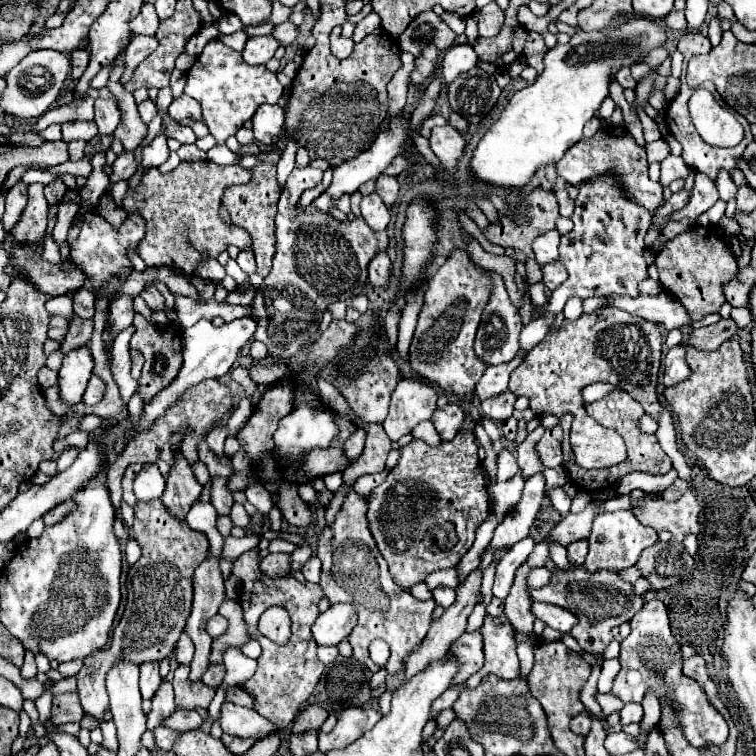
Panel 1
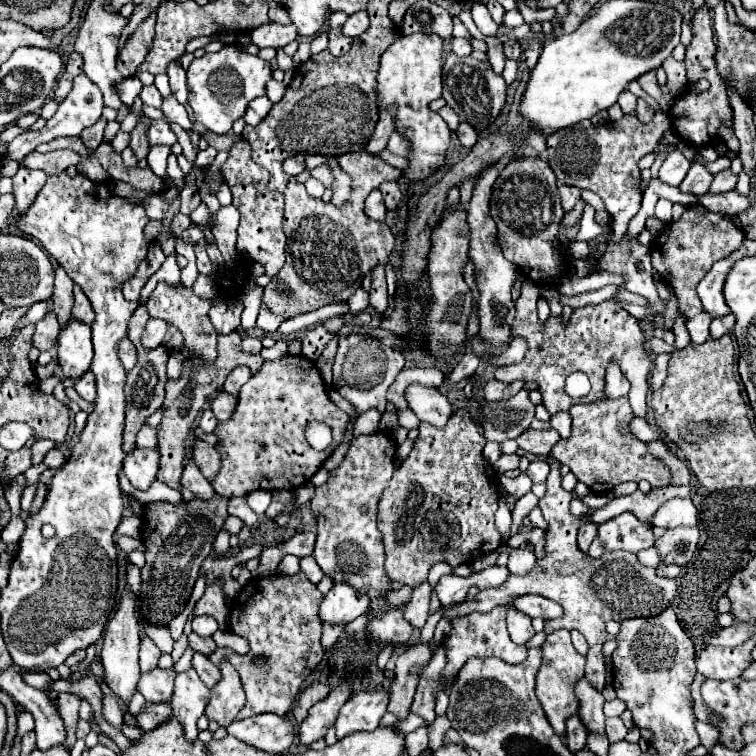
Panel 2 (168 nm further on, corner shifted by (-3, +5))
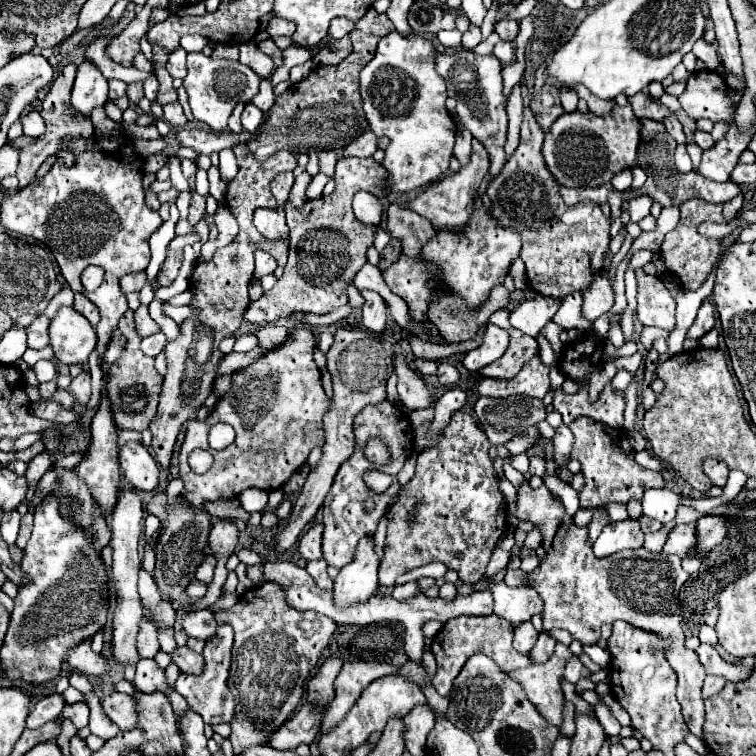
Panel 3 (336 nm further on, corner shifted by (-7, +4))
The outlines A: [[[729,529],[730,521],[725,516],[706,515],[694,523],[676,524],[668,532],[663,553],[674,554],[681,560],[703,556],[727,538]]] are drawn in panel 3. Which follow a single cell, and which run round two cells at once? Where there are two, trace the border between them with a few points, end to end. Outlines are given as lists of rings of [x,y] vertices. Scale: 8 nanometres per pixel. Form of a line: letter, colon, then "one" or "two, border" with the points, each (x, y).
A: two, border (695, 521), (693, 549), (698, 556)

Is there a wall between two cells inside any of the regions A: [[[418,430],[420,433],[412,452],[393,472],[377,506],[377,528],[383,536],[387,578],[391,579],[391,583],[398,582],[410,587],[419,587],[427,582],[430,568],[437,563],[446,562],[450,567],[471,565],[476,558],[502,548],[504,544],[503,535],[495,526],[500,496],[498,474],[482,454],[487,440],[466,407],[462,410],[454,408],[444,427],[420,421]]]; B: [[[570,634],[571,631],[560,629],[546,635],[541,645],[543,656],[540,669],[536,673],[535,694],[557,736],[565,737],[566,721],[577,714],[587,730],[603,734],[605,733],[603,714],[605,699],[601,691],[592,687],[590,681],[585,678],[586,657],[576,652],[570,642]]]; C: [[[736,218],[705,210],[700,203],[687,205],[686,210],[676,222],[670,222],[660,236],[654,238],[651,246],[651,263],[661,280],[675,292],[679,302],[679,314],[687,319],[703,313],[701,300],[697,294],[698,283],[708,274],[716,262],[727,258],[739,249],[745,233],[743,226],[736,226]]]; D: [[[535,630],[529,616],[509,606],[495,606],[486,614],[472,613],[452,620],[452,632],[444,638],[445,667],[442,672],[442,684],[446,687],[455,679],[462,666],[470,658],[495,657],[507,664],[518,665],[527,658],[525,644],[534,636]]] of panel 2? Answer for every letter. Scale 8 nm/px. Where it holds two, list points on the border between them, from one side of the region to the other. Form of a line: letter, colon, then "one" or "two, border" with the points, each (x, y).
A: one
B: two, border (584, 677), (581, 677), (572, 687), (578, 701), (576, 711), (578, 713)
C: one
D: two, border (509, 607), (505, 618), (509, 638), (516, 644), (524, 645)

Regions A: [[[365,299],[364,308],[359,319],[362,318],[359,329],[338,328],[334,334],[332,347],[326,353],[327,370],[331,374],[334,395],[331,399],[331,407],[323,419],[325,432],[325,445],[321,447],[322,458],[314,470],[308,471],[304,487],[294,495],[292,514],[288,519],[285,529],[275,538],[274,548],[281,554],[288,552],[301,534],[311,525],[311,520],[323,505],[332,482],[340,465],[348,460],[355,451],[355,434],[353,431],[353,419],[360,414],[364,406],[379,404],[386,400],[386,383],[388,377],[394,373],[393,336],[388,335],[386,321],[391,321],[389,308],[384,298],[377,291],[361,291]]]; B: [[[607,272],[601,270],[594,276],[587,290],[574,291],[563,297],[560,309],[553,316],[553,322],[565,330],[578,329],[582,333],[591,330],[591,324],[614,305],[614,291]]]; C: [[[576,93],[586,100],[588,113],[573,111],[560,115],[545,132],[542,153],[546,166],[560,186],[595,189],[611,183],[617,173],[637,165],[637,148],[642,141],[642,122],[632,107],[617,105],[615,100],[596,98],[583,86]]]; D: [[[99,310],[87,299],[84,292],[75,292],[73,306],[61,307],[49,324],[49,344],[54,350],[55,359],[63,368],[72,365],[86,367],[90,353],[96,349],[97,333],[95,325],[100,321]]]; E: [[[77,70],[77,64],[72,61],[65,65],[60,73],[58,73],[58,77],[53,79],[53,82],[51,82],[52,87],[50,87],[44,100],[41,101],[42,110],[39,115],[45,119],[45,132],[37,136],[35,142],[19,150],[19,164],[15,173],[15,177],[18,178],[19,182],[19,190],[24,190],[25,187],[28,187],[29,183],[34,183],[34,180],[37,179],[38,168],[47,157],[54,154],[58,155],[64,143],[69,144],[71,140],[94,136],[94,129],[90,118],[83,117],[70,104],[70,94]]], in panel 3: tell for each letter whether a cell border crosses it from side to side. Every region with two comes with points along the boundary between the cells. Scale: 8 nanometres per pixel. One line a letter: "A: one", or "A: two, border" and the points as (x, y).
A: two, border (360, 326), (373, 330), (376, 333), (387, 331)
B: two, border (583, 292), (580, 314), (591, 323)
C: two, border (616, 103), (607, 114), (596, 115), (593, 112), (589, 112)
D: two, border (72, 307), (83, 316), (94, 326)
E: one

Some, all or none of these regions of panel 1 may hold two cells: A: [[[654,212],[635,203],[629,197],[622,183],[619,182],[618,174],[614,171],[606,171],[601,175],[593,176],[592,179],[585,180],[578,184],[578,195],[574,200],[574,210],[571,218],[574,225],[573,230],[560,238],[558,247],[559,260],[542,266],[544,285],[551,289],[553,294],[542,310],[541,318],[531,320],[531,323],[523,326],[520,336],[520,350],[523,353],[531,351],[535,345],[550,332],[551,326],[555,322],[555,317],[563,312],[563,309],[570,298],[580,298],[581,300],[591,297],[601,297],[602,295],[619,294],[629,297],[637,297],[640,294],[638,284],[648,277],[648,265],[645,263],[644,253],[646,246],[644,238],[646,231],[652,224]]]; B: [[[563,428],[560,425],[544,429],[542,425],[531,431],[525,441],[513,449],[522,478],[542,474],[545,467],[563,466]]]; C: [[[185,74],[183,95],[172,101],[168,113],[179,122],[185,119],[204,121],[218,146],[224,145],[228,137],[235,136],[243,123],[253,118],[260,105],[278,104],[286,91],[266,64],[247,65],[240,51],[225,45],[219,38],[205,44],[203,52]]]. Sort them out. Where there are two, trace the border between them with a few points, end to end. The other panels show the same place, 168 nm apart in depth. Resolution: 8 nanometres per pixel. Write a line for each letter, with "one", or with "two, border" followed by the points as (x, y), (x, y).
A: two, border (559, 259), (567, 273), (567, 278), (552, 290)
B: two, border (546, 430), (535, 446), (540, 461), (545, 466)
C: two, border (183, 94), (191, 96), (197, 102), (201, 109), (203, 120)

